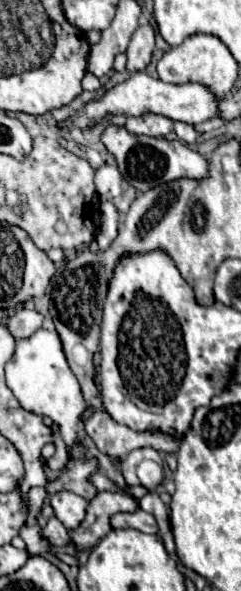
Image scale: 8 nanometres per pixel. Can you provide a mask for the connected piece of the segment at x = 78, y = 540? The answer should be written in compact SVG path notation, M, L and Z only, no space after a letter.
M101 491L87 507L87 515L77 529L71 531L71 543L79 549L91 549L101 537L105 537L111 527L111 515L115 513L135 513L137 501L131 495Z

